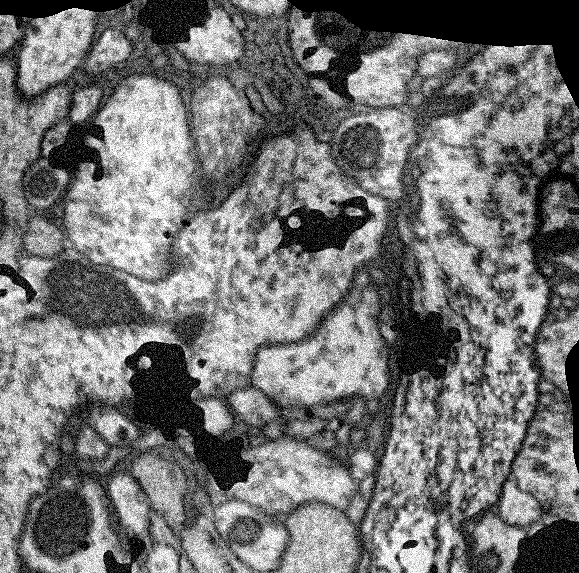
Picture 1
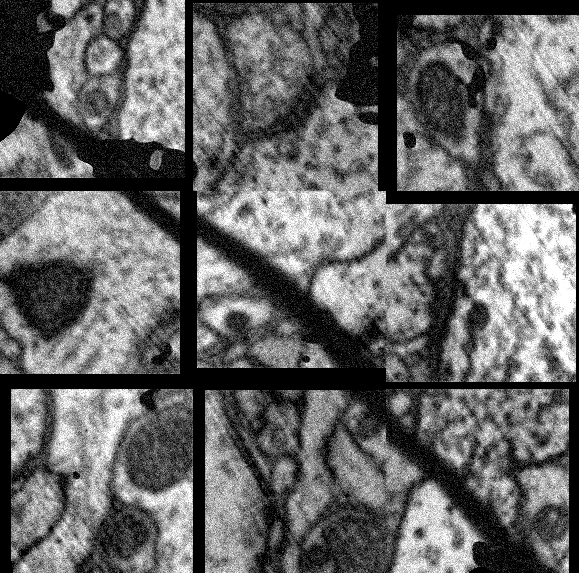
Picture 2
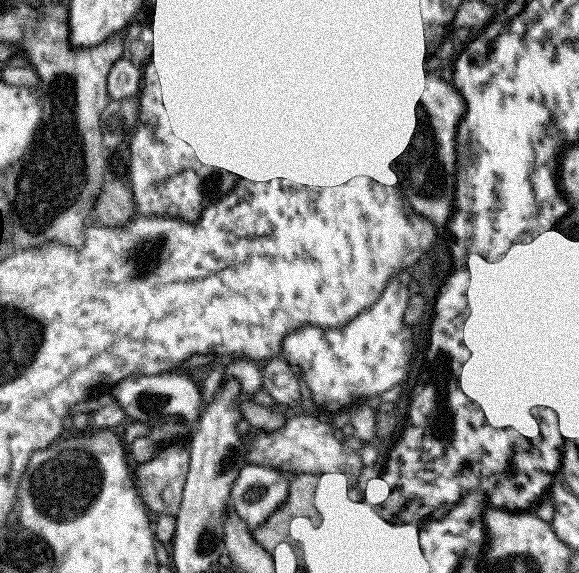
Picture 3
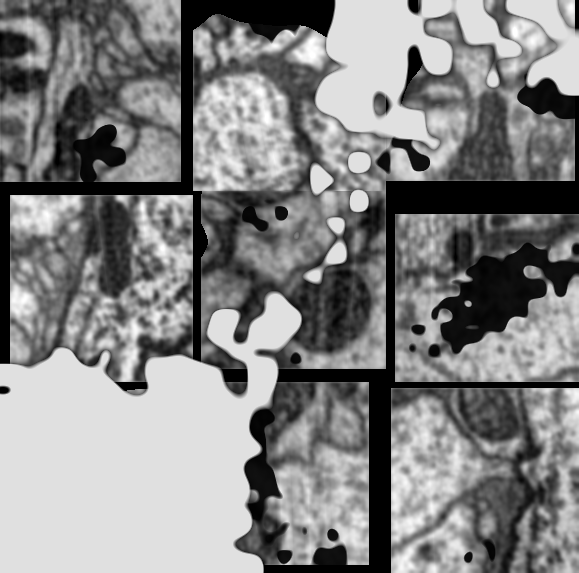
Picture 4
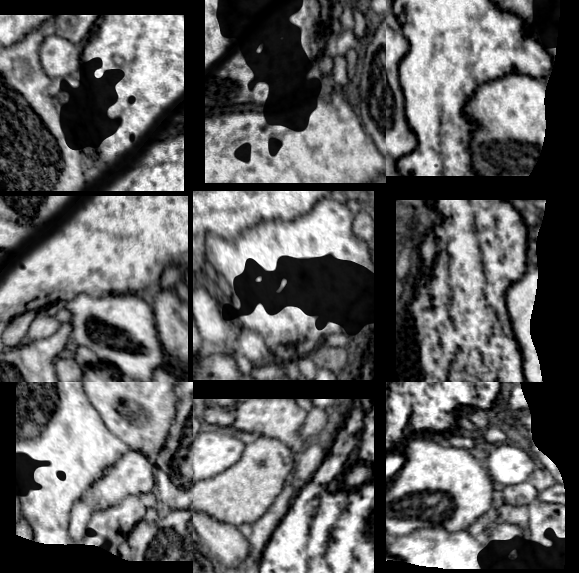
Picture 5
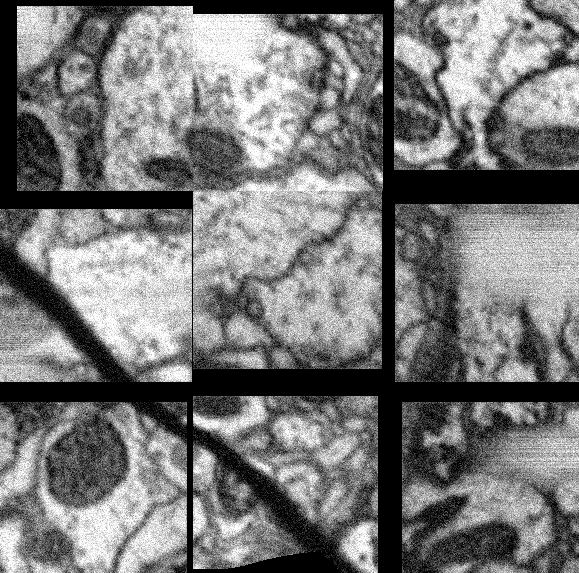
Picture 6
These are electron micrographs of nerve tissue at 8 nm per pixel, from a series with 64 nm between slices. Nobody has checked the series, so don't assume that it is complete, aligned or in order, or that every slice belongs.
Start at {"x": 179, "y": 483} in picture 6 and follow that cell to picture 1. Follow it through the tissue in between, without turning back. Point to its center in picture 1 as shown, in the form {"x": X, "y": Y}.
{"x": 160, "y": 531}

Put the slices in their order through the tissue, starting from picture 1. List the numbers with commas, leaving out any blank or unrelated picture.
1, 2, 3, 4, 5, 6

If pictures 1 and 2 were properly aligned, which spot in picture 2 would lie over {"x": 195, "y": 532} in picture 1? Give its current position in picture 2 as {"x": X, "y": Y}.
{"x": 324, "y": 433}

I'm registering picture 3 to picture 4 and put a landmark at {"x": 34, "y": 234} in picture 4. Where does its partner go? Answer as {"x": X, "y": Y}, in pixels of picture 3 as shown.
{"x": 364, "y": 402}

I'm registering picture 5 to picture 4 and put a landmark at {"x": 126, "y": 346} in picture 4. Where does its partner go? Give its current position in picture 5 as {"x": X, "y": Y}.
{"x": 393, "y": 439}

